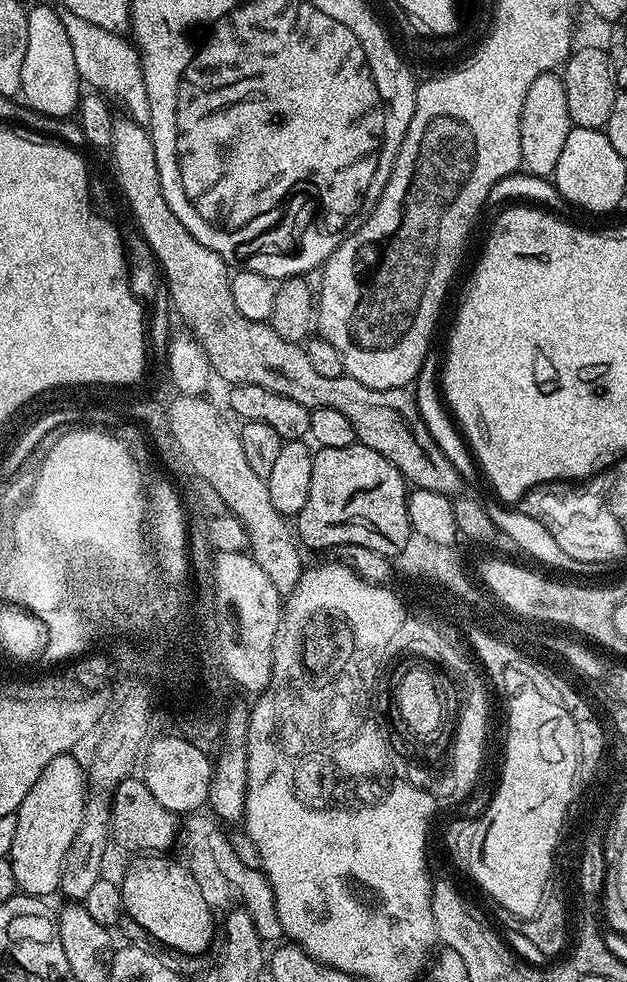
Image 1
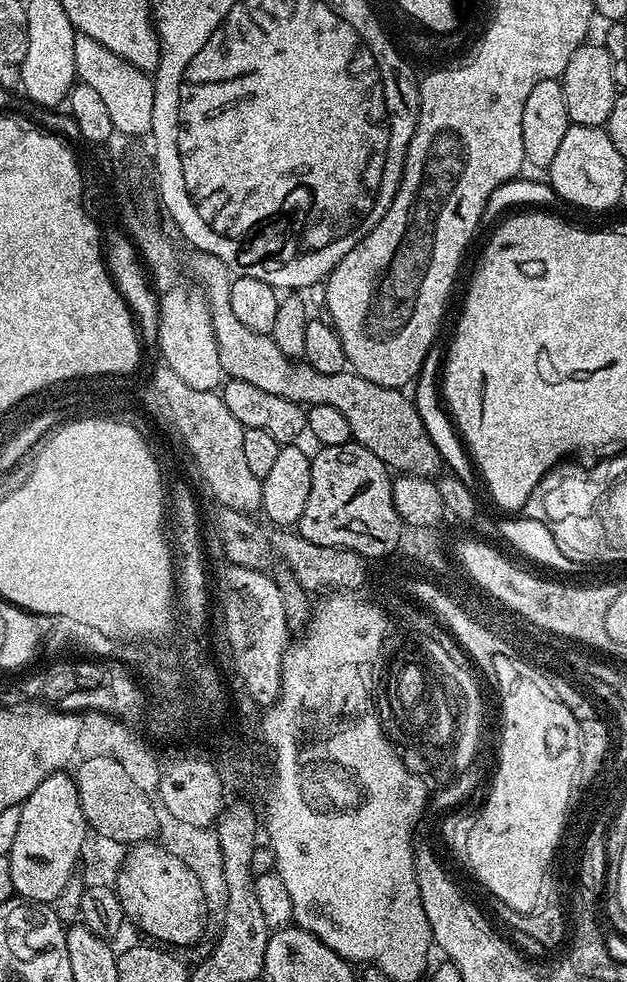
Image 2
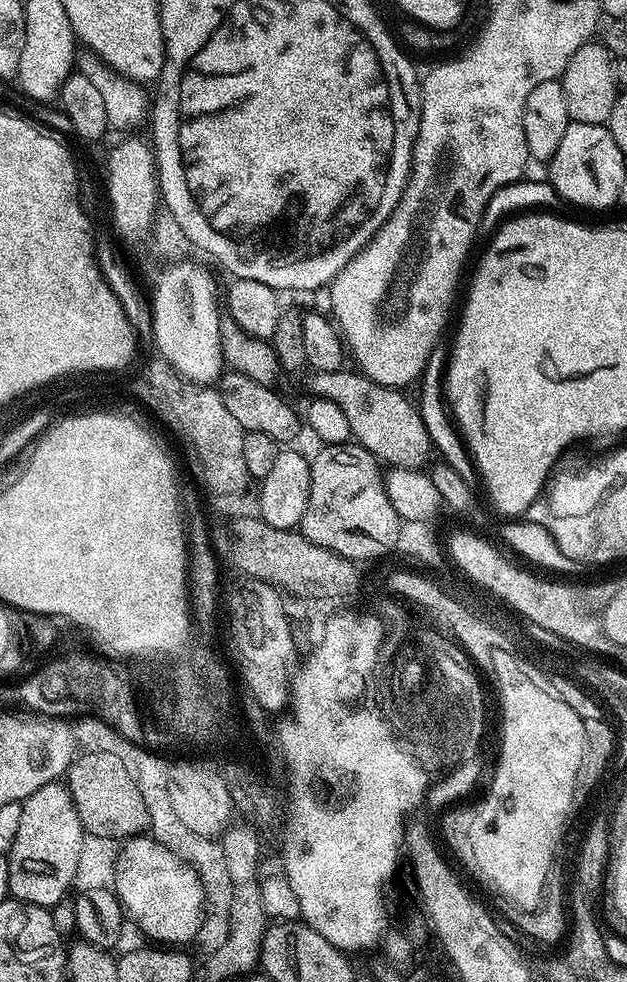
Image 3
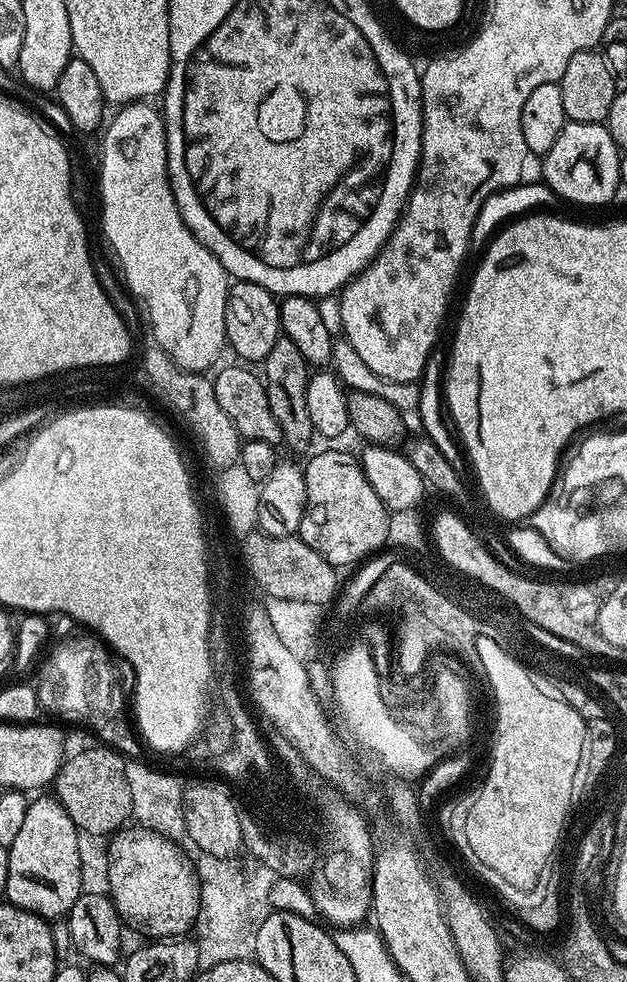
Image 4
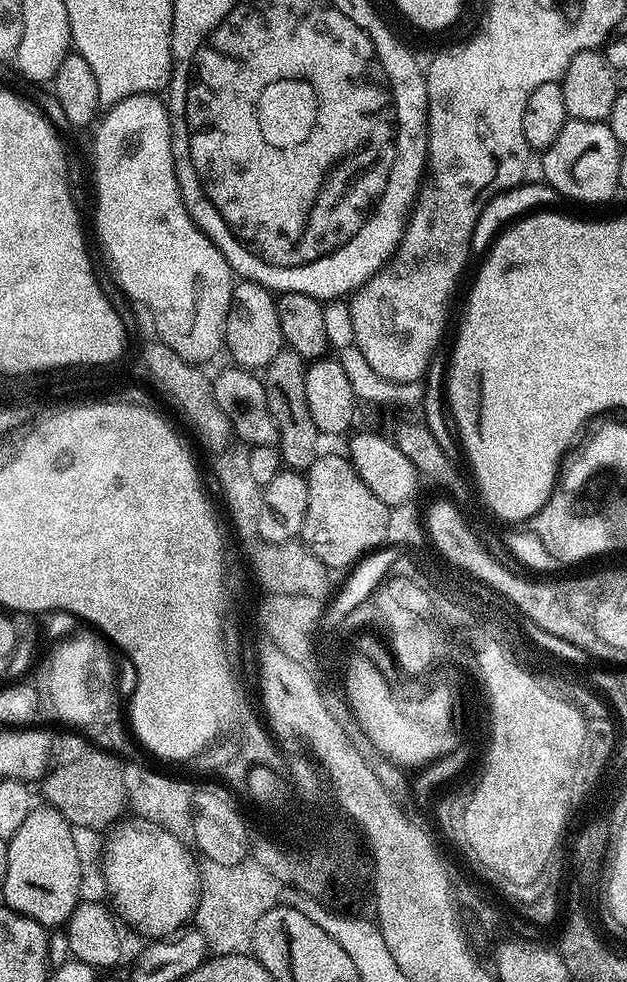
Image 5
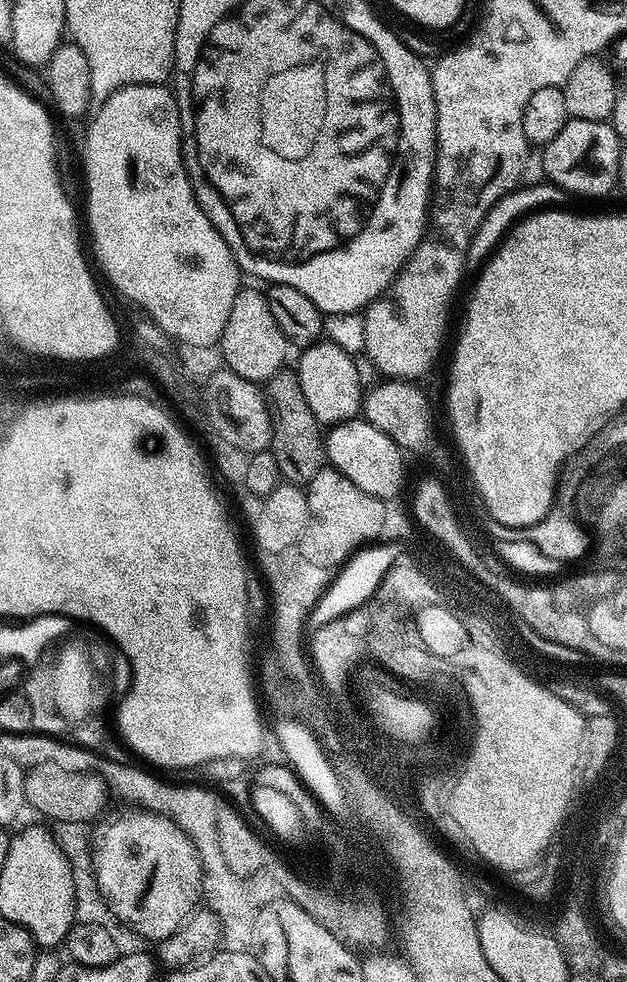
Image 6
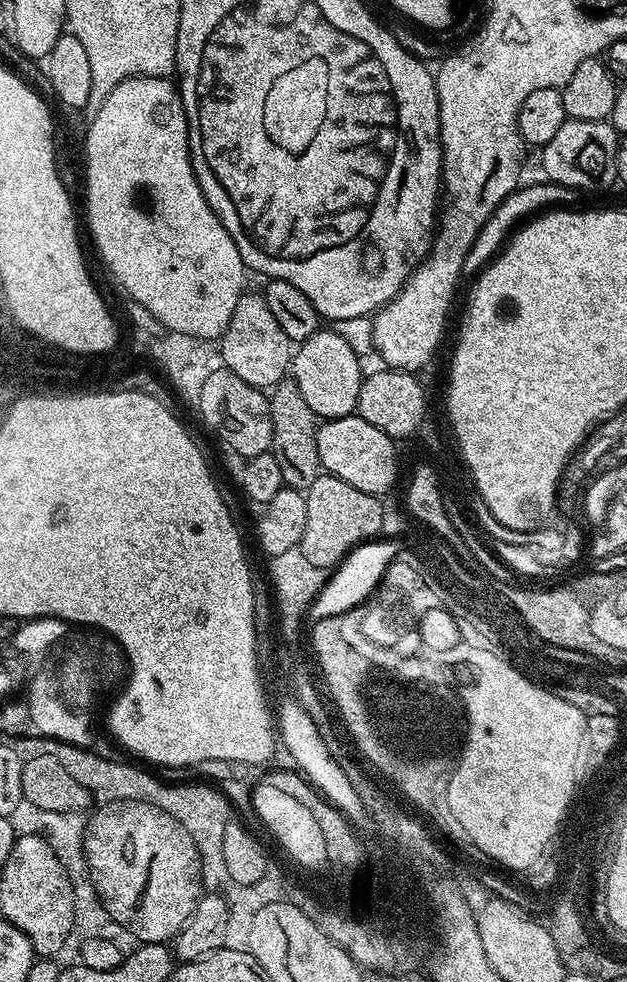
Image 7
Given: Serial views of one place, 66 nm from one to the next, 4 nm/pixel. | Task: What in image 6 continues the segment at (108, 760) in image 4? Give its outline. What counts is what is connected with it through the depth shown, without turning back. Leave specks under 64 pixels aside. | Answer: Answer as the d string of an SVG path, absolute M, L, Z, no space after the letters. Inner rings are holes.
M36 762L33 768L27 769L26 804L29 809L41 812L43 819L56 820L60 824L78 822L88 824L108 804L110 787L103 775L95 776L92 772L71 772L64 764L46 764Z

